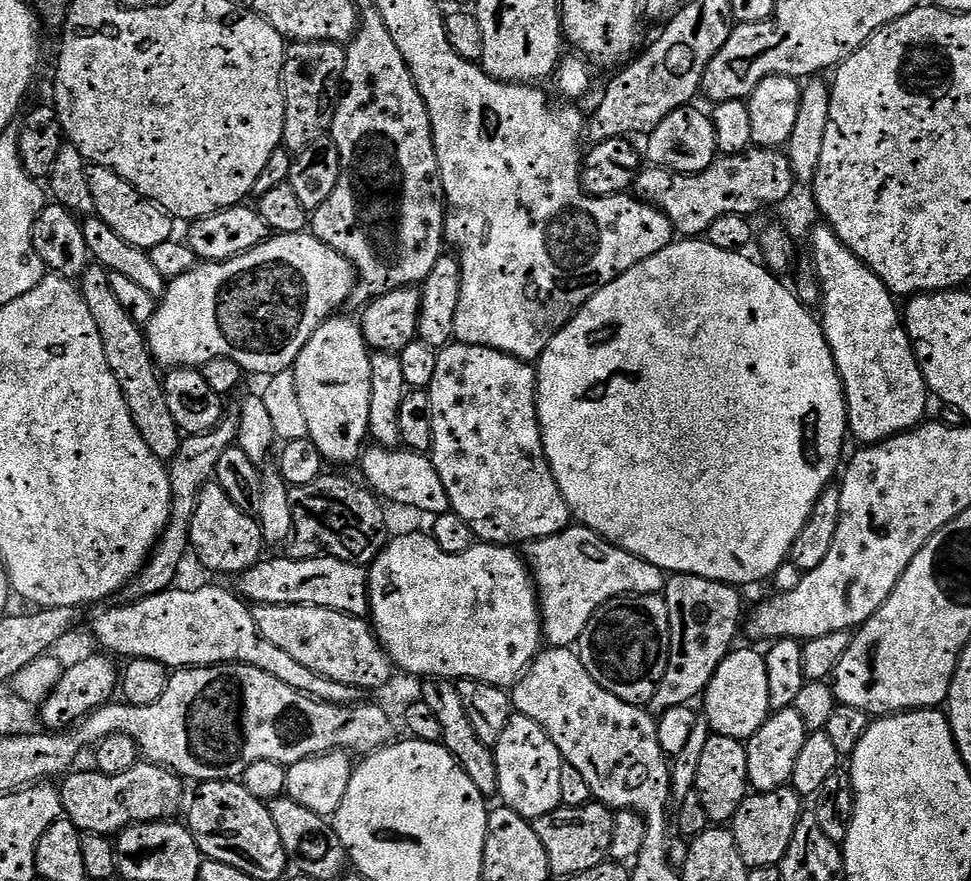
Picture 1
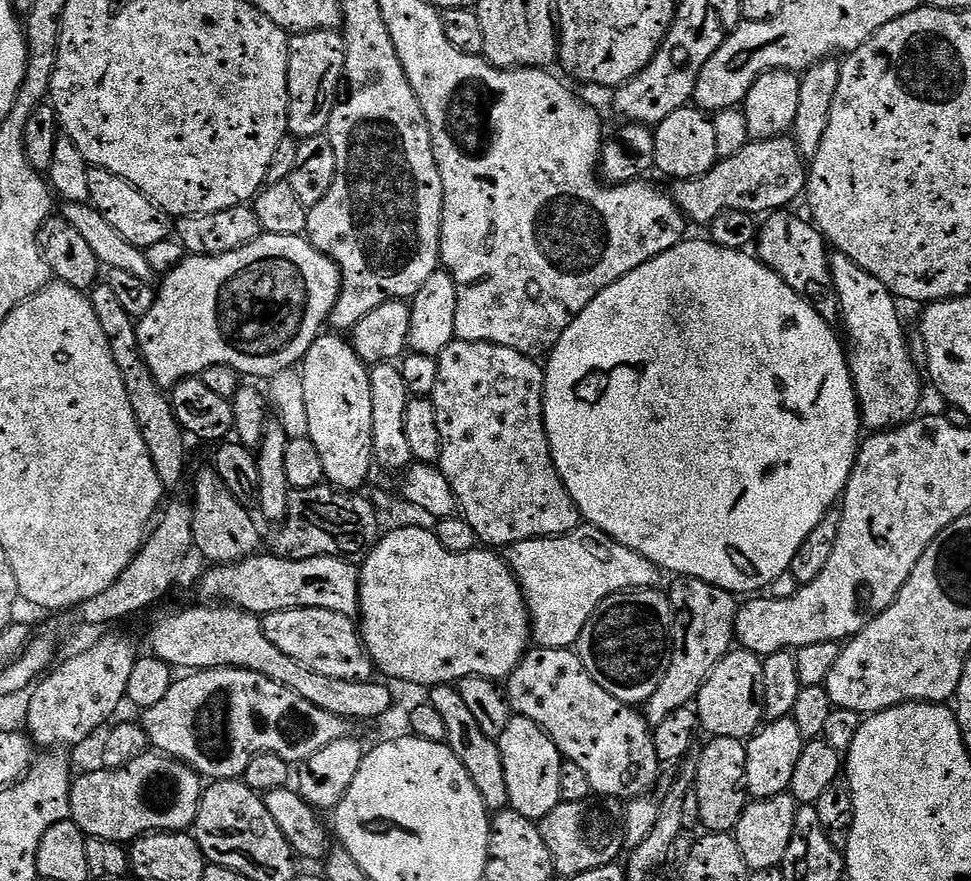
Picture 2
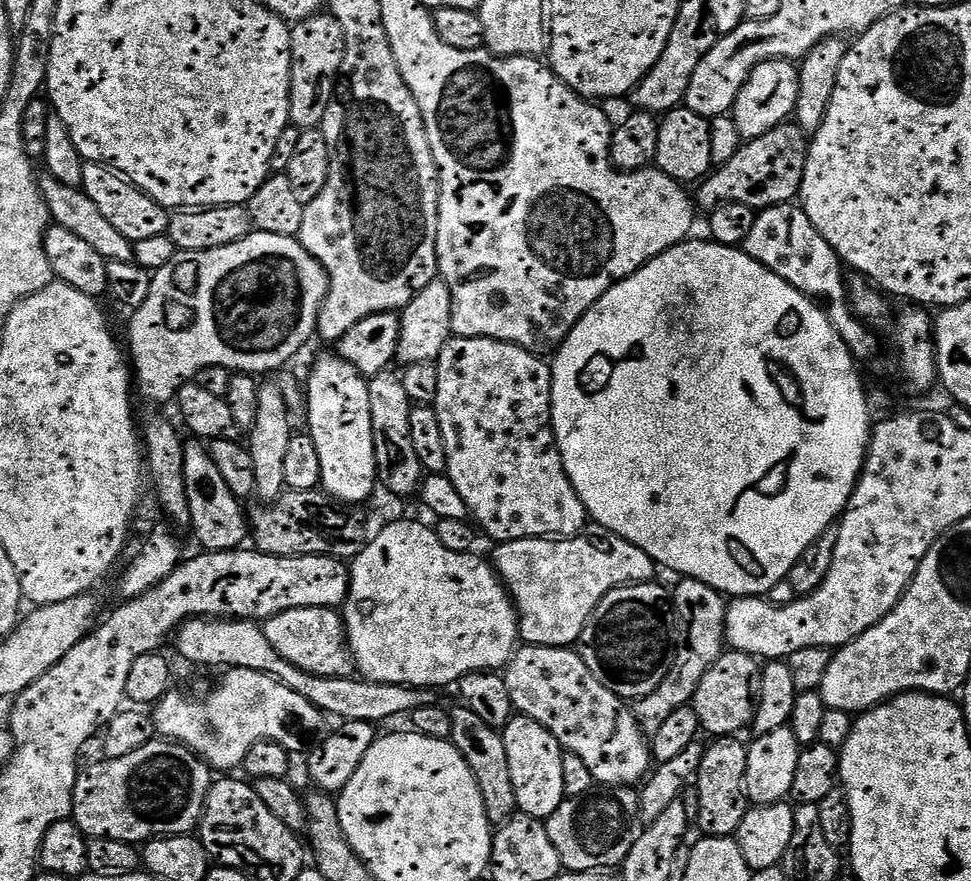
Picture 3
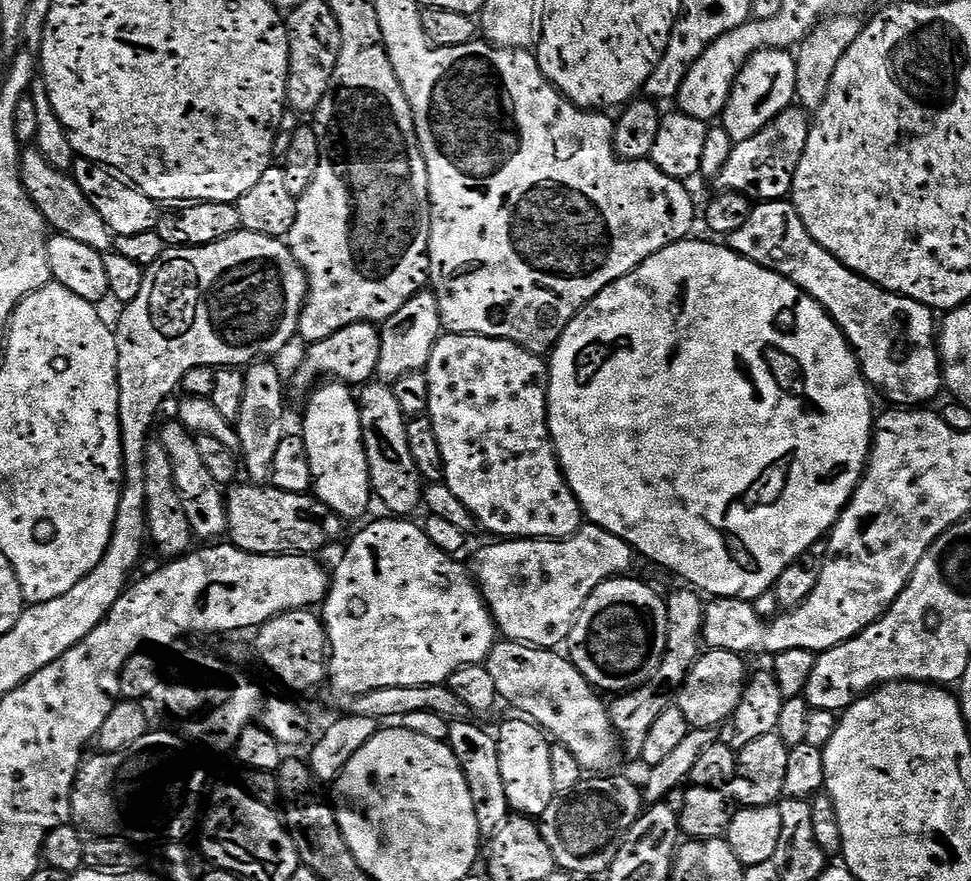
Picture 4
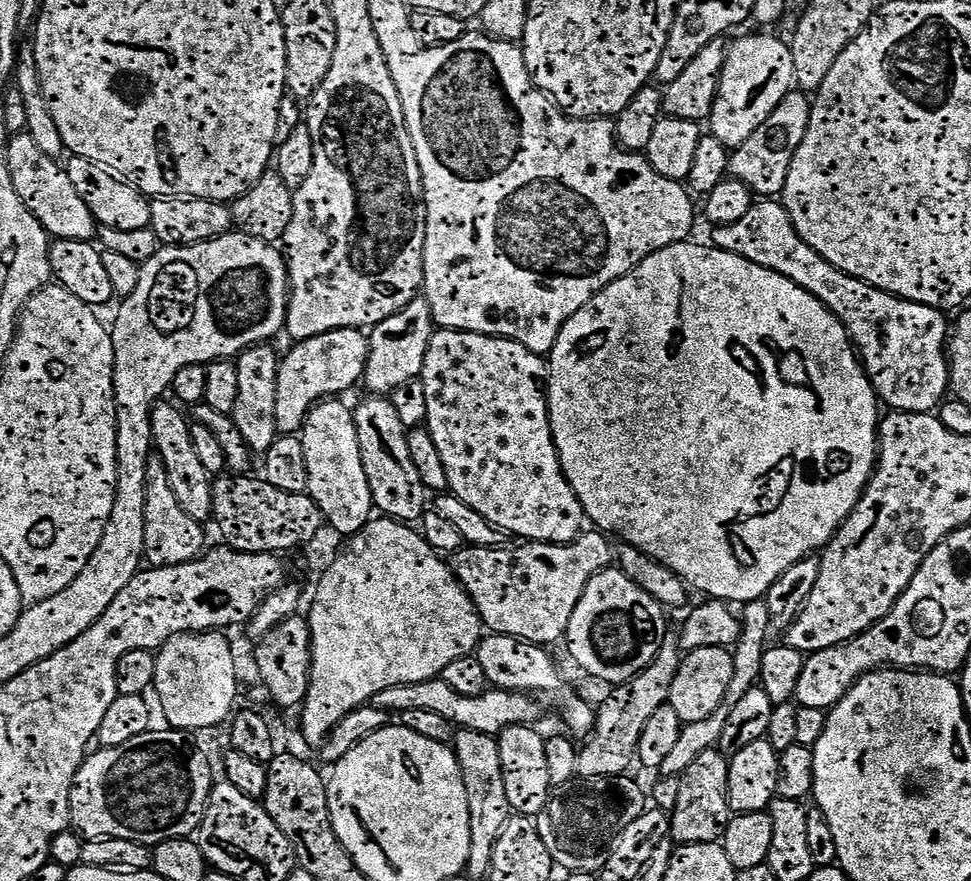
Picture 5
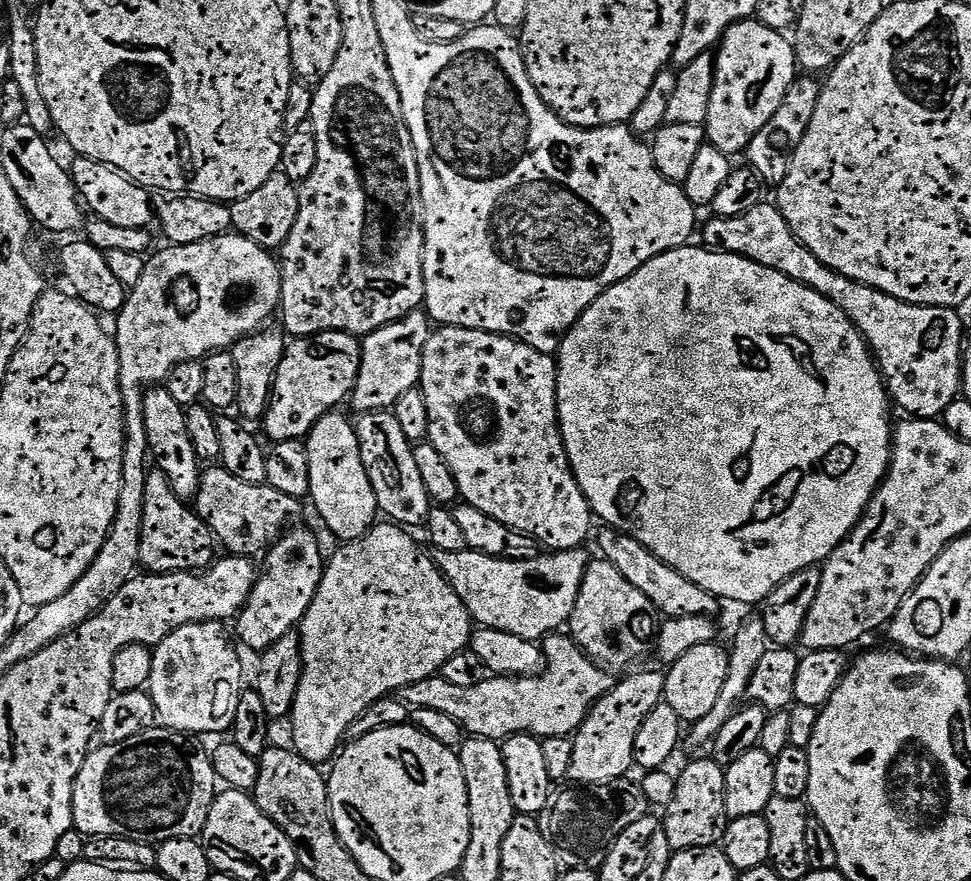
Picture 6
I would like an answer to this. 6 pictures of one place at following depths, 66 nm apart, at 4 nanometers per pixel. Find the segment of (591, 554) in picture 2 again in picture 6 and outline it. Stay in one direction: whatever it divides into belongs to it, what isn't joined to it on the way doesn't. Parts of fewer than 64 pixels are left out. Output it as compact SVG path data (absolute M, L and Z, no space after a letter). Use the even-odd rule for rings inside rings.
M469 550L436 552L434 559L479 627L502 630L533 642L559 633L563 629L560 627L571 621L582 578L590 563L590 556L584 550L537 554L532 560L503 560Z

